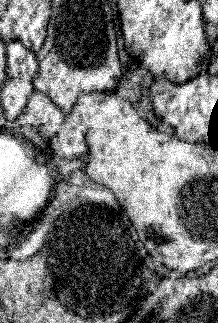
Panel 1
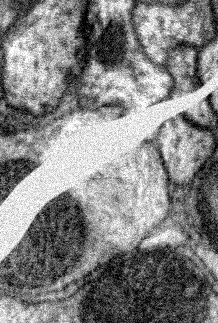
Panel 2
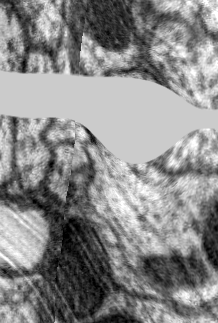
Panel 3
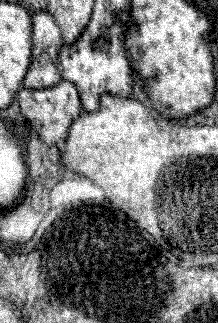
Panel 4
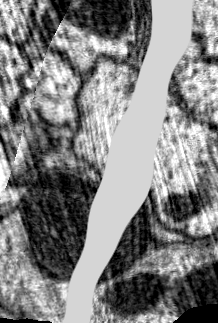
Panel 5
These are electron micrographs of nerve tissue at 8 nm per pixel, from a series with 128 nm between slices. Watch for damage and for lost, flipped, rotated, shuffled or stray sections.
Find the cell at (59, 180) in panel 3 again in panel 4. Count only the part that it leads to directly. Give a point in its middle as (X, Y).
(48, 112)

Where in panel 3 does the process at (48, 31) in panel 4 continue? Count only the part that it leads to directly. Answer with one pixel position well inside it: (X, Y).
(33, 162)

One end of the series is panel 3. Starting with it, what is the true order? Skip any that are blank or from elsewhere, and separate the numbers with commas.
3, 5, 1, 2, 4

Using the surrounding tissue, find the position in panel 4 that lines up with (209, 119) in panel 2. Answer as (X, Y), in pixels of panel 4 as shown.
(32, 88)

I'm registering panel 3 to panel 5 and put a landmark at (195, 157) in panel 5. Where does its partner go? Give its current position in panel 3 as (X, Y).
(182, 207)

